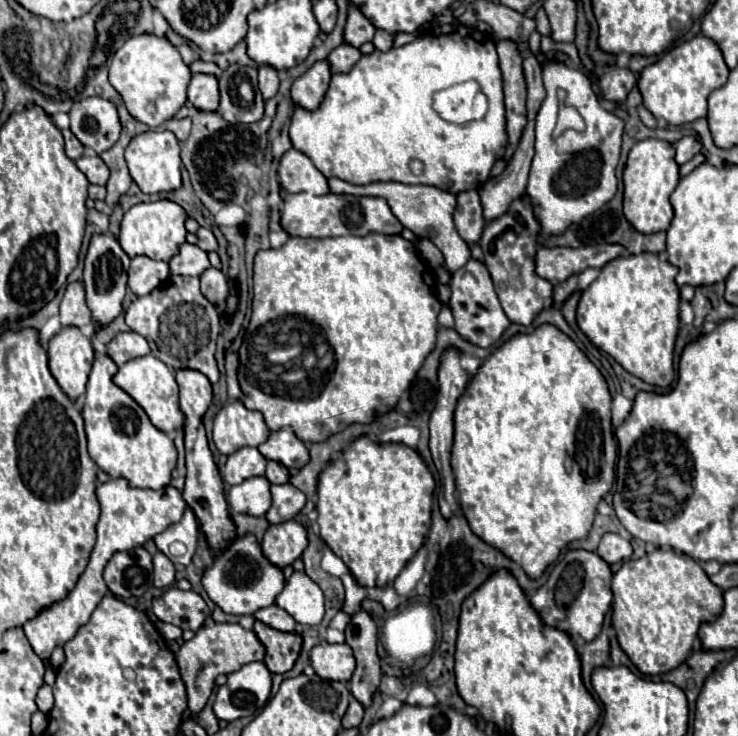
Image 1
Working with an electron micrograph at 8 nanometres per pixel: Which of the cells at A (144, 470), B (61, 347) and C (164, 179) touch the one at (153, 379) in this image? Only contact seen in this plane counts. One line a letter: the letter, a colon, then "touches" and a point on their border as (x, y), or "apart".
A: touches (138, 404)
B: apart
C: apart

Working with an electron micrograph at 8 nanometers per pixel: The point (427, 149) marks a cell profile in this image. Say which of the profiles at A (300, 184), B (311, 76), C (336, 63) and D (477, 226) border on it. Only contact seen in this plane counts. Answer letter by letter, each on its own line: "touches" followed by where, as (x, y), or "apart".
A: touches (311, 161)
B: touches (320, 103)
C: touches (350, 69)
D: touches (466, 190)

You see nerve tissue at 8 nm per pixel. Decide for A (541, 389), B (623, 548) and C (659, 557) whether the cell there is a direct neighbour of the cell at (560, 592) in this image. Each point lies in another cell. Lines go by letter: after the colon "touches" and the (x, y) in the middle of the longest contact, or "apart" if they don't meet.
A: touches (554, 561)
B: touches (602, 558)
C: touches (611, 590)

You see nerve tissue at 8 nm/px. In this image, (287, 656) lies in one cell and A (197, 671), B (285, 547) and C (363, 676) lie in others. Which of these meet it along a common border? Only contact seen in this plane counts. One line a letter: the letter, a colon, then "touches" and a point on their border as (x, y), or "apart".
A: touches (261, 643)
B: apart
C: apart

